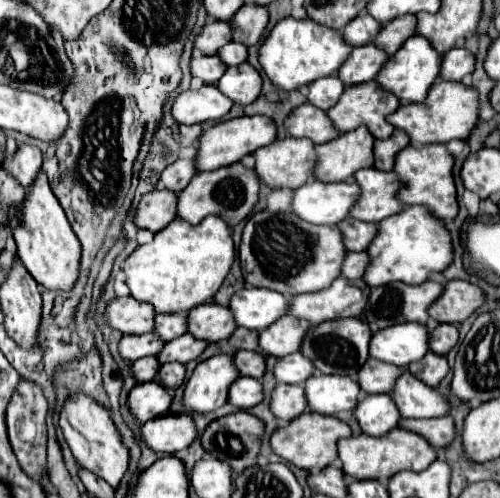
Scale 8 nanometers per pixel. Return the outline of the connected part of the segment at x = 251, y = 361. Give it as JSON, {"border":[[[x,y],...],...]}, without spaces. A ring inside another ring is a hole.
{"border":[[[238,351],[234,357],[236,357],[238,369],[244,375],[262,379],[262,375],[266,373],[266,357],[262,353],[258,353],[258,351]]]}

